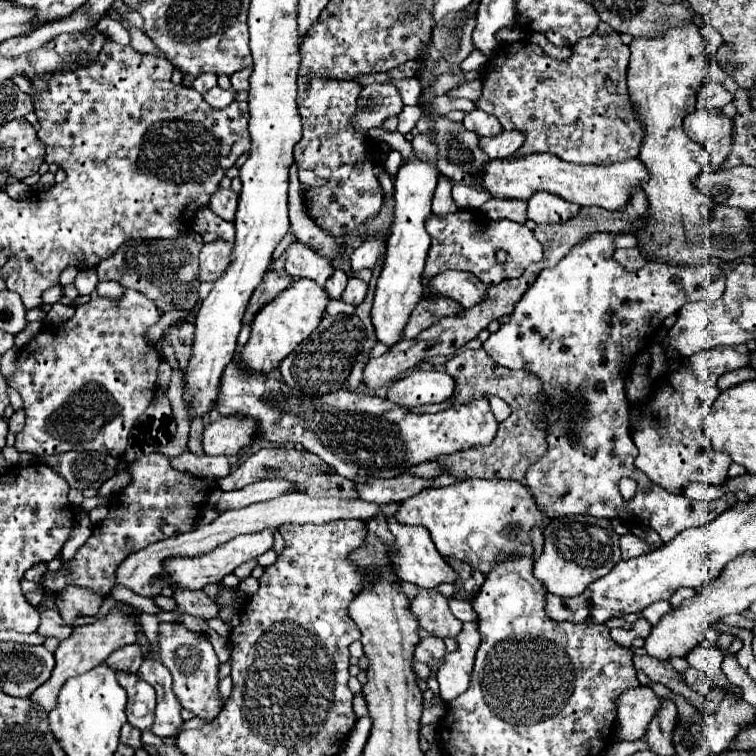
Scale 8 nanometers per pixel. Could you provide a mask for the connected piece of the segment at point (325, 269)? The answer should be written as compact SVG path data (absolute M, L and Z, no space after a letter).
M290 243L286 249L286 273L292 277L308 277L314 279L318 285L324 285L326 279L332 275L334 267L324 261L318 253L302 243Z

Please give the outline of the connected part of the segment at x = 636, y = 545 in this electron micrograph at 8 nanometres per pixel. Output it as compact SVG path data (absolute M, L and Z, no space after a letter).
M622 535L620 537L620 551L622 551L622 559L632 559L632 557L640 557L644 553L650 553L652 547L646 545L642 539L638 539L636 535Z

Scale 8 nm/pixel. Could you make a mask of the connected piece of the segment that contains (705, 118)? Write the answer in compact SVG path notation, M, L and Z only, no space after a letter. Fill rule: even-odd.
M698 109L684 119L684 131L710 153L708 169L716 171L722 167L732 151L734 121L726 117L722 109Z

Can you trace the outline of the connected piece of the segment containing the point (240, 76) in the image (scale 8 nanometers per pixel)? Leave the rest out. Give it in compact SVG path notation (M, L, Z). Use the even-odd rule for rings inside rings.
M252 69L236 71L236 73L230 77L230 81L232 81L232 89L234 89L234 91L248 91L248 89L250 89L250 83L248 83L250 73L252 73Z

